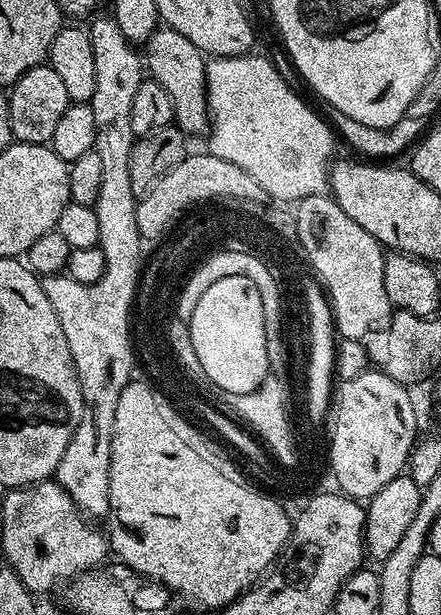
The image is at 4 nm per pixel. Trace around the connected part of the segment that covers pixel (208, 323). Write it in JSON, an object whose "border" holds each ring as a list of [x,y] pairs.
{"border":[[[244,276],[221,277],[205,290],[189,315],[190,351],[199,358],[203,376],[232,394],[252,393],[261,387],[268,376],[269,361],[257,285]]]}

